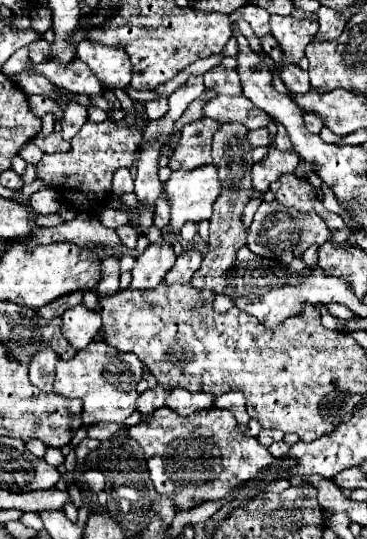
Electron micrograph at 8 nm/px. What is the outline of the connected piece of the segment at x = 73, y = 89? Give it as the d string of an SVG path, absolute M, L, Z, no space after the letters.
M78 59L70 67L56 67L56 63L46 61L40 65L32 65L32 69L28 73L44 75L52 85L68 89L70 93L76 93L76 95L104 97L104 89L98 83L98 79L94 79L94 75L90 75L90 71Z

